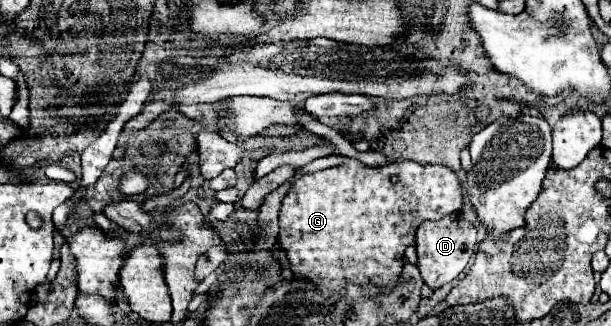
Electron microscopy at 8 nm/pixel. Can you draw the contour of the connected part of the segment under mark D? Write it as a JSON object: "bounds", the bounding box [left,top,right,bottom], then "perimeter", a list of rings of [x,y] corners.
{"bounds":[417,212,477,290],"perimeter":[[[453,212],[445,218],[441,218],[439,222],[423,222],[417,230],[417,256],[419,256],[419,272],[423,282],[437,290],[441,286],[445,286],[447,282],[455,280],[465,266],[469,264],[473,252],[475,252],[475,244],[477,244],[477,230],[473,224],[469,224],[465,220],[465,216],[461,212]]]}

